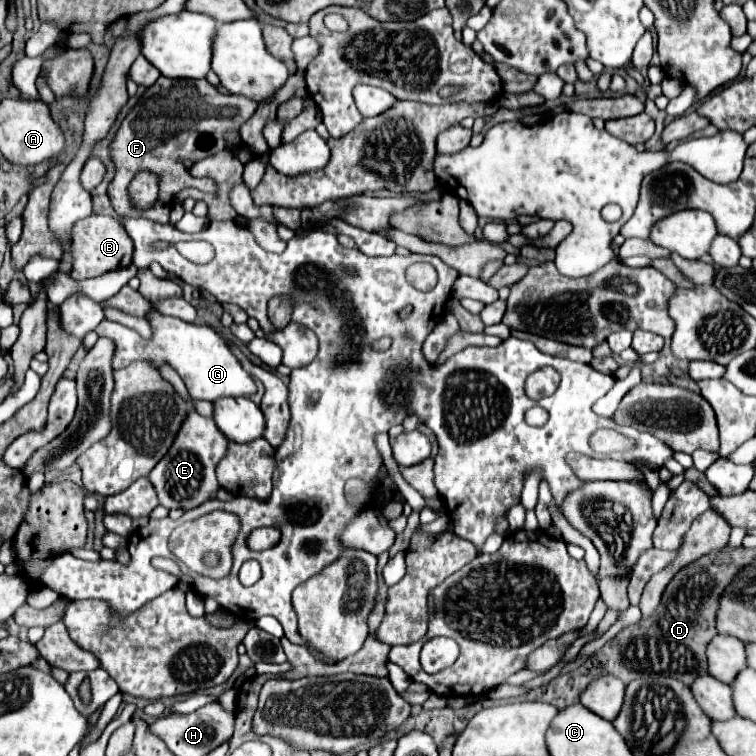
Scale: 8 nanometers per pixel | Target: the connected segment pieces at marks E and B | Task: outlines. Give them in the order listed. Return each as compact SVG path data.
M197 412L189 414L185 426L181 426L165 458L149 472L149 480L153 480L161 506L169 510L173 508L191 510L213 498L215 492L219 490L215 470L217 464L225 458L227 450L229 450L229 440L225 438L225 434L221 434L221 430L215 426L211 418L203 418Z
M91 214L73 226L73 278L99 276L113 270L123 270L133 262L133 240L125 228L111 216Z

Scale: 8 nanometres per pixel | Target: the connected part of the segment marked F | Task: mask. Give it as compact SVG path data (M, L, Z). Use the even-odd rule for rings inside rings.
M159 78L153 86L149 86L139 98L137 104L131 108L131 112L121 122L115 138L109 144L109 156L115 164L115 178L109 182L109 198L117 214L129 214L131 218L143 216L161 224L169 222L169 212L173 206L173 194L177 194L185 188L196 187L204 192L216 192L215 183L208 178L194 178L185 168L185 160L197 162L207 156L213 156L221 150L231 148L231 144L225 140L227 132L237 132L239 126L249 118L249 100L233 94L221 94L215 86L211 86L207 80L173 80L173 78ZM139 172L151 172L159 178L159 200L153 204L151 210L139 210L133 206L133 200L129 196L129 182Z

